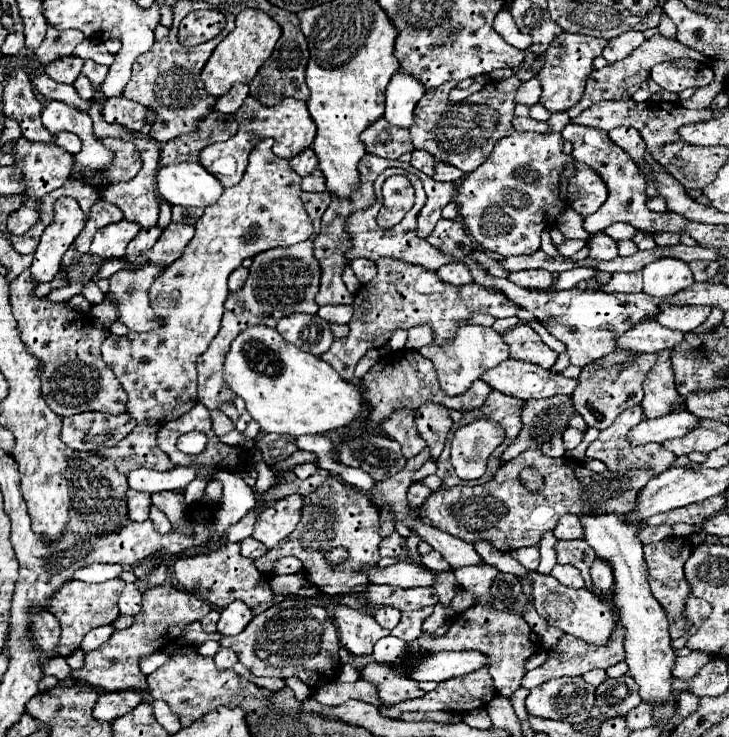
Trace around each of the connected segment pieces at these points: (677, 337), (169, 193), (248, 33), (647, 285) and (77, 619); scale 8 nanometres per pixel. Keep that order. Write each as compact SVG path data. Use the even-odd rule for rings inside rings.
M648 318L616 340L616 350L630 350L630 352L660 352L672 350L682 342L684 334L660 326L654 318Z
M180 162L162 166L156 172L158 196L170 204L180 206L210 206L214 204L224 188L202 164Z
M244 8L236 16L236 28L230 32L230 38L224 38L214 48L210 60L206 62L206 68L202 70L206 92L218 98L218 96L224 96L234 82L248 84L256 76L258 68L270 58L280 34L282 34L282 28L266 12L256 8Z
M676 258L654 260L642 270L642 274L644 274L642 292L646 292L648 296L658 296L658 298L672 296L688 288L690 284L694 284L688 264Z
M118 578L106 580L102 584L88 584L88 582L70 580L58 592L54 592L54 596L50 598L48 610L58 618L60 628L62 628L62 636L60 636L55 655L67 657L71 652L80 648L82 638L92 628L112 624L118 618L118 596L120 596L120 592L122 592L122 580L118 580Z

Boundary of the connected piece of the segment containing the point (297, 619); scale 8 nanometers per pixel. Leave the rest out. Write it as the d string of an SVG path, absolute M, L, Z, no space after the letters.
M294 598L274 604L266 612L254 616L244 632L236 636L226 636L220 640L220 644L232 648L238 654L238 660L254 676L274 676L274 678L296 676L304 684L312 686L312 690L318 690L324 684L332 682L334 678L326 676L334 676L334 670L338 674L340 668L340 660L336 656L340 640L332 616L324 606L318 606L312 600L310 604L304 604L304 608Z

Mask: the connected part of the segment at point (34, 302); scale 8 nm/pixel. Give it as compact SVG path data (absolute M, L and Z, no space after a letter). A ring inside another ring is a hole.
M24 270L18 278L12 280L10 284L10 302L12 302L12 312L18 320L18 330L22 336L22 342L26 344L26 348L40 360L40 378L42 378L42 394L46 404L58 414L58 416L72 416L78 412L88 412L88 410L98 410L98 412L124 412L126 410L126 392L120 386L118 378L114 376L114 372L106 366L106 362L100 356L100 346L102 342L110 336L110 330L96 330L96 326L92 324L90 314L84 312L70 312L66 308L66 302L52 302L48 300L48 296L34 296L36 284L34 280L30 280L30 270ZM72 362L82 362L94 370L78 370L78 364Z

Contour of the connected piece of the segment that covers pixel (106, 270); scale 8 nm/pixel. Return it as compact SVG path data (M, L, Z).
M106 260L102 264L102 268L99 269L98 274L96 274L95 280L109 279L114 272L118 272L122 268L126 268L126 260Z

